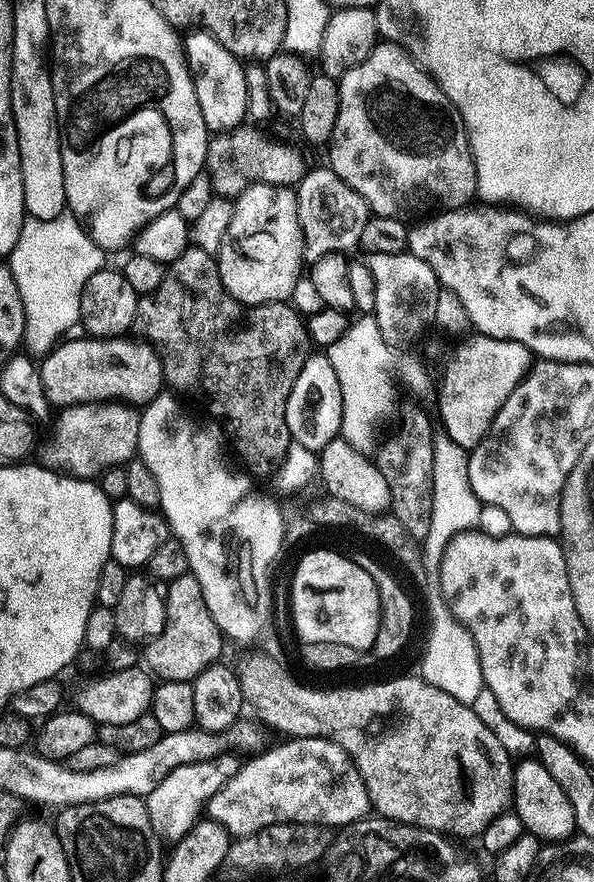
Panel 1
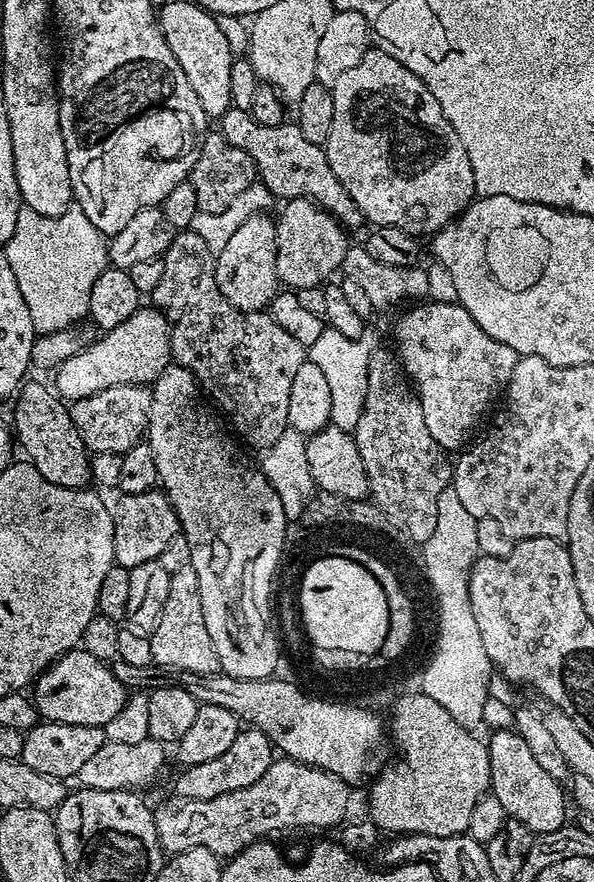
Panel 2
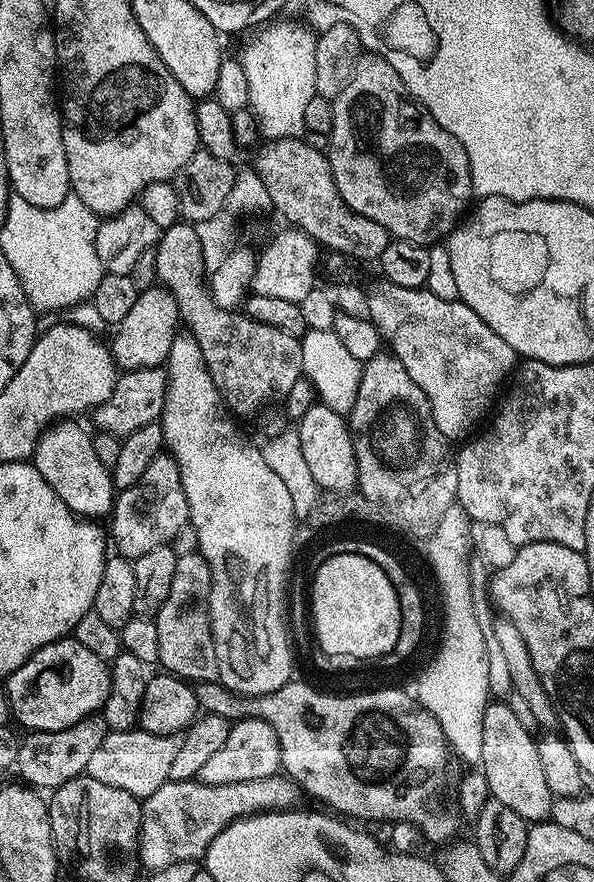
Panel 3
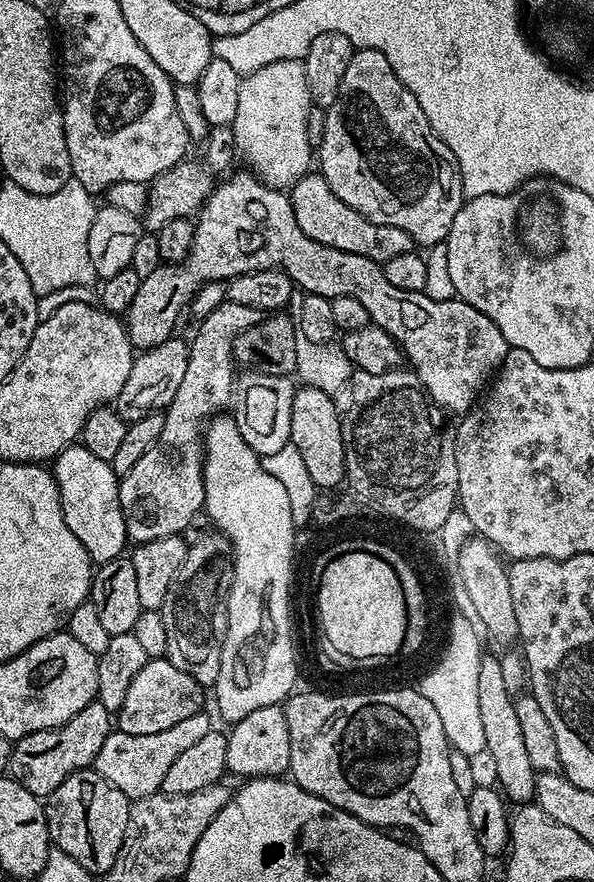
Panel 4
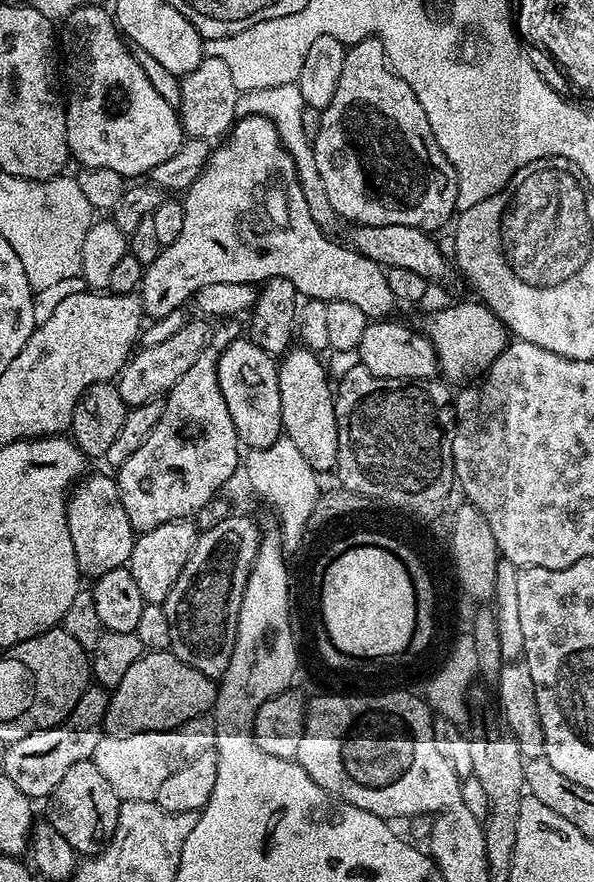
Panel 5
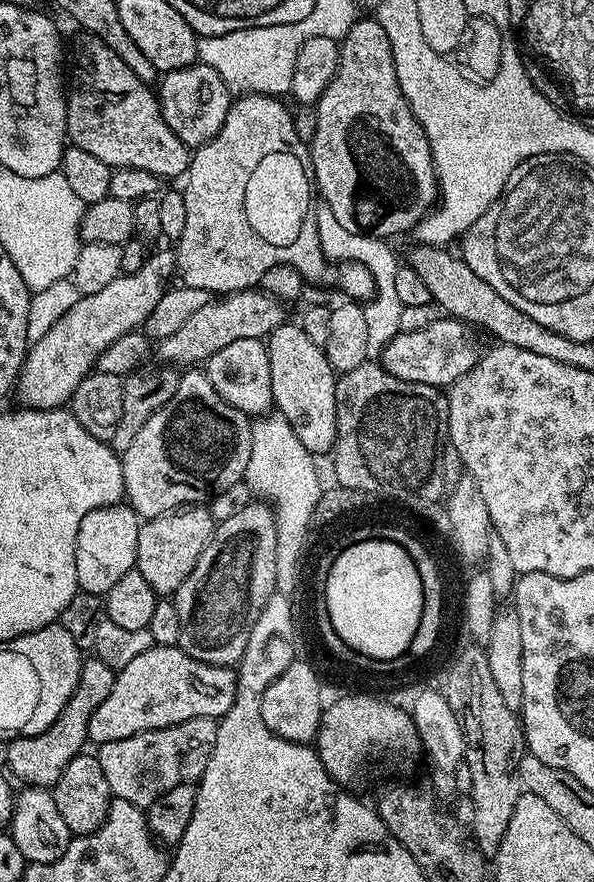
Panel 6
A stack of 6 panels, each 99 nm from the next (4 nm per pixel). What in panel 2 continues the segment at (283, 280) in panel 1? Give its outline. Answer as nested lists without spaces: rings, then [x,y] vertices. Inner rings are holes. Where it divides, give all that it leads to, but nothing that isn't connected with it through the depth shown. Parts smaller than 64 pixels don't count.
[[[252,216],[241,220],[230,242],[215,253],[216,281],[222,298],[243,312],[262,312],[271,305],[278,291],[276,278],[276,220],[268,216]]]

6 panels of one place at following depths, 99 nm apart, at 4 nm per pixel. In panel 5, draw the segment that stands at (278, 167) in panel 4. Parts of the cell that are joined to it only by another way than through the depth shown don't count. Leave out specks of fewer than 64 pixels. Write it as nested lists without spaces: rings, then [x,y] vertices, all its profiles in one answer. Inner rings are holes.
[[[295,84],[270,86],[266,90],[240,93],[236,115],[237,117],[261,116],[275,126],[282,146],[292,156],[292,165],[296,168],[296,178],[300,181],[300,189],[308,203],[308,215],[311,223],[316,226],[324,226],[320,224],[328,224],[331,220],[335,221],[337,214],[330,206],[330,198],[326,198],[326,190],[322,190],[322,178],[318,175],[318,166],[314,162],[312,153],[312,141],[306,138],[306,134],[302,134],[302,110],[305,106],[300,89]]]

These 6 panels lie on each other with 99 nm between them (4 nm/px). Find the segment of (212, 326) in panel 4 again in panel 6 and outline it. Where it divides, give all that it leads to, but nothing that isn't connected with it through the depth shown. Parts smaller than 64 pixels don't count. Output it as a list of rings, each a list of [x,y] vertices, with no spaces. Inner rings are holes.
[[[188,370],[174,390],[174,398],[159,408],[138,430],[134,442],[122,454],[120,465],[124,475],[127,503],[141,518],[164,516],[185,506],[200,506],[213,494],[244,480],[244,471],[252,457],[252,420],[242,410],[228,405],[211,385],[204,370]]]

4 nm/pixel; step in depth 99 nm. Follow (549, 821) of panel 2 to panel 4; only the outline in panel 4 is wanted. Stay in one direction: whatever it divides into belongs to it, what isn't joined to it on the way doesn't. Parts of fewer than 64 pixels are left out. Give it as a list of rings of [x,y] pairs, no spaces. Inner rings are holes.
[[[483,655],[478,674],[478,710],[481,711],[482,726],[487,746],[485,751],[492,756],[498,776],[499,789],[514,804],[527,803],[533,799],[536,789],[536,773],[530,765],[526,746],[523,745],[522,729],[519,728],[515,699],[508,695],[500,659],[497,655]]]

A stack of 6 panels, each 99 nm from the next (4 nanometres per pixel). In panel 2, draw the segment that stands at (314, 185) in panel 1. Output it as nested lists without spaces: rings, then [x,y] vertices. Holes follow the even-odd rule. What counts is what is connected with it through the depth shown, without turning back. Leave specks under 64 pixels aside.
[[[290,200],[283,206],[285,208],[276,220],[277,281],[288,290],[321,287],[329,279],[327,276],[341,267],[350,245],[349,233],[331,212],[325,212],[315,200]]]

